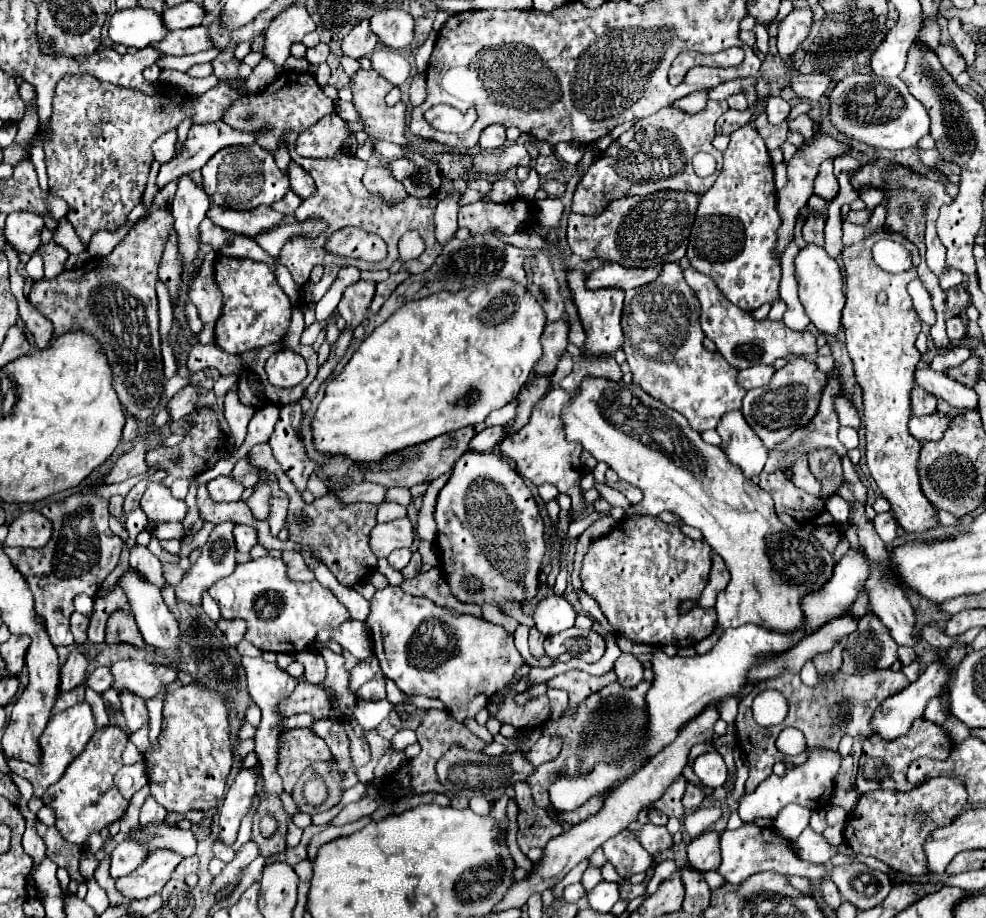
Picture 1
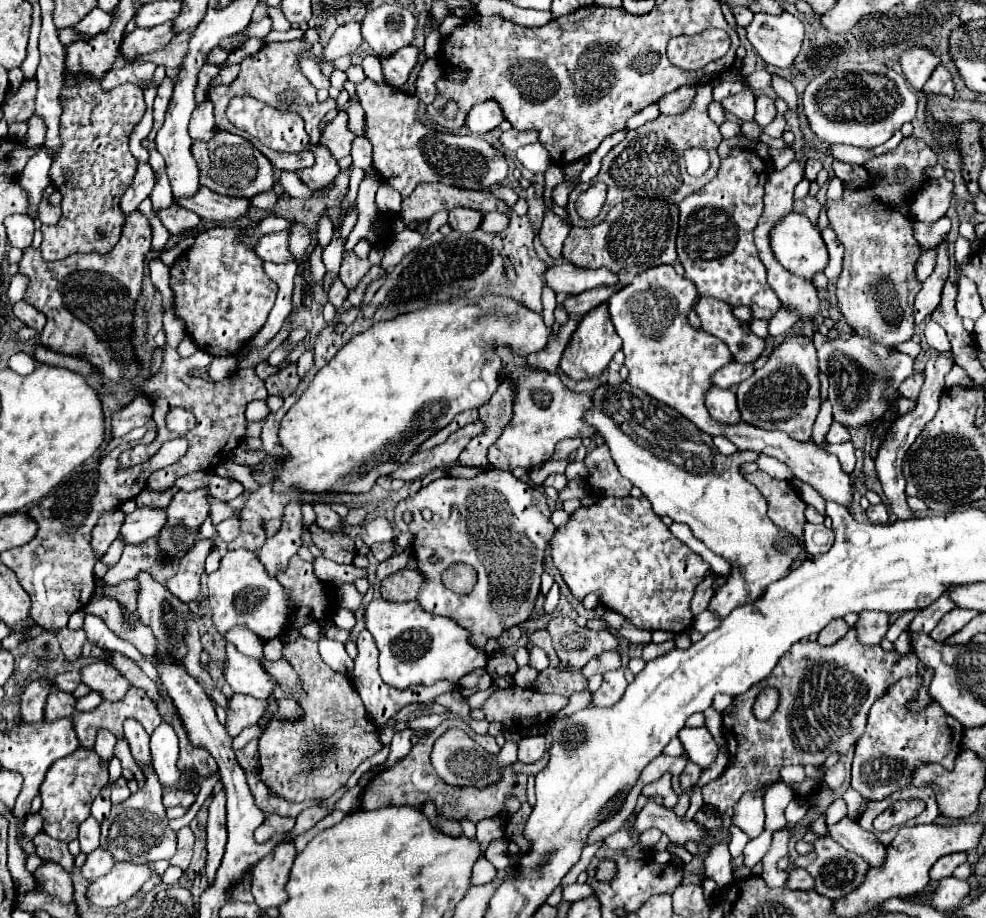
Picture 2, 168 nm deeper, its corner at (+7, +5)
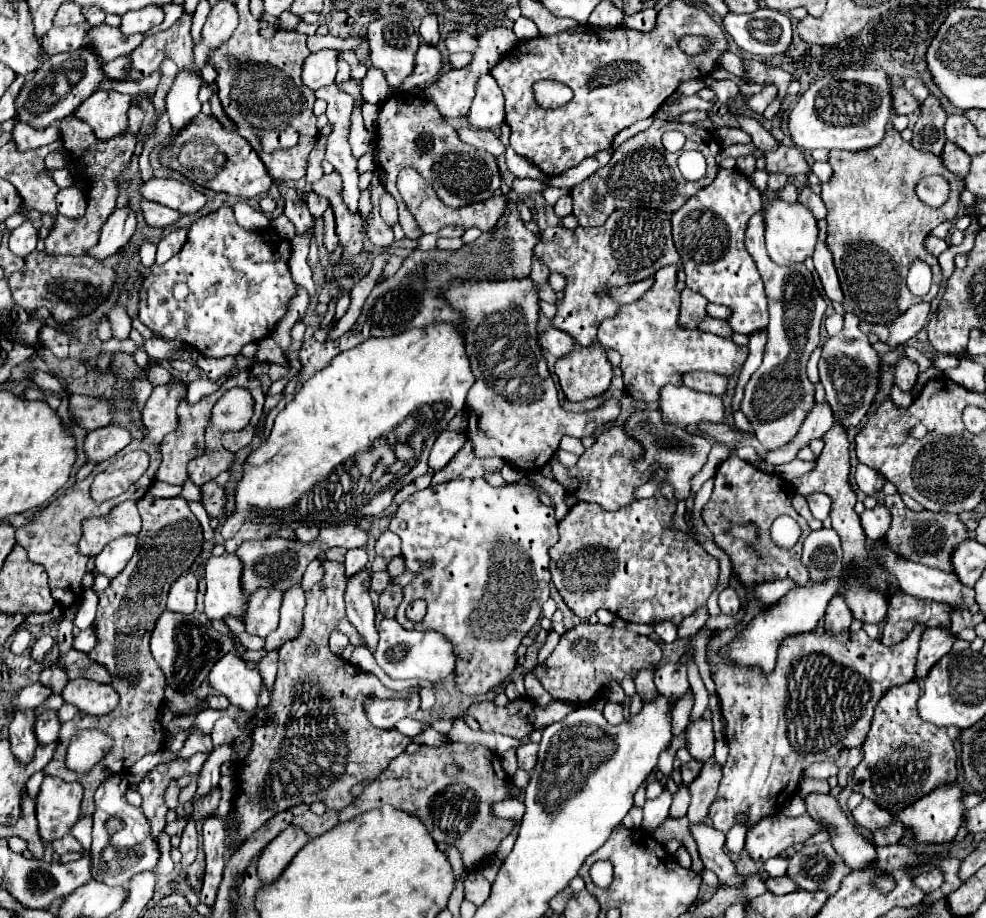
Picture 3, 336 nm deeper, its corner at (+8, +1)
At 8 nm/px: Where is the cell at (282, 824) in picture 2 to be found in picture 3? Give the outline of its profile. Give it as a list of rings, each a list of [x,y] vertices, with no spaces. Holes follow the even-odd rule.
[[[328,809],[324,815],[316,815],[316,813],[312,813],[312,811],[306,811],[304,815],[294,817],[292,823],[294,823],[294,825],[300,825],[300,827],[306,829],[312,837],[316,837],[316,835],[322,835],[324,831],[332,829],[332,827],[338,823],[338,813],[336,813],[336,811],[330,811],[330,809]]]

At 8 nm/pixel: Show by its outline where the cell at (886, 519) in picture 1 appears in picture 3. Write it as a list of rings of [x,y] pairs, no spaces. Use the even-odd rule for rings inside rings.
[[[878,503],[874,509],[866,509],[860,515],[860,521],[862,521],[862,529],[864,529],[866,539],[868,541],[876,541],[876,539],[882,539],[884,533],[888,531],[892,515],[888,513],[886,505]]]

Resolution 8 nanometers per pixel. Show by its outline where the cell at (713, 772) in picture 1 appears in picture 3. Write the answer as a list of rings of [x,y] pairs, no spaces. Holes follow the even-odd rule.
[[[698,719],[688,725],[686,729],[686,749],[698,761],[706,761],[714,755],[714,731],[712,721]]]

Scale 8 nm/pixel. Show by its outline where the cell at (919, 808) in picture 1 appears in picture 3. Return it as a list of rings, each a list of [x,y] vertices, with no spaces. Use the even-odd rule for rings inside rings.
[[[894,815],[892,825],[890,825],[888,829],[878,829],[878,831],[874,831],[872,837],[874,837],[876,845],[896,845],[904,831],[906,831],[904,825],[900,825],[900,819]]]

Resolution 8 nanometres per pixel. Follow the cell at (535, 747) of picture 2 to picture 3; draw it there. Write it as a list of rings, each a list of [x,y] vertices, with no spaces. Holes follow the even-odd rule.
[[[528,743],[518,747],[518,767],[524,771],[532,771],[536,765],[536,753],[538,753],[538,743]]]

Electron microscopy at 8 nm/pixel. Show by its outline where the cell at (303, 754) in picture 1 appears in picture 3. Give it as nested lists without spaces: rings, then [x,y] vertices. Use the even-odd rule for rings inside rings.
[[[324,561],[324,579],[306,593],[302,631],[296,639],[290,639],[280,647],[278,677],[270,695],[266,721],[252,731],[250,753],[234,765],[238,791],[226,819],[226,829],[228,825],[236,827],[236,841],[232,843],[230,853],[276,813],[294,807],[292,801],[298,799],[300,793],[304,793],[304,803],[308,805],[324,801],[328,809],[342,811],[356,799],[350,793],[354,785],[370,785],[388,763],[412,743],[410,737],[396,729],[382,731],[374,727],[366,719],[364,705],[368,695],[384,695],[384,699],[394,695],[406,699],[414,689],[418,691],[420,685],[392,691],[374,673],[356,669],[346,659],[336,657],[328,647],[332,631],[342,631],[348,635],[350,644],[366,647],[356,627],[346,619],[344,589],[344,565]],[[308,645],[316,645],[314,655],[306,653]]]

